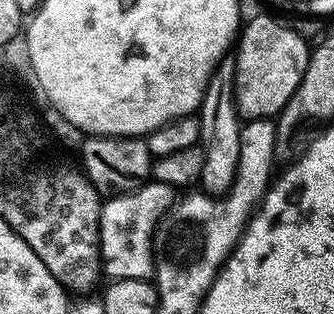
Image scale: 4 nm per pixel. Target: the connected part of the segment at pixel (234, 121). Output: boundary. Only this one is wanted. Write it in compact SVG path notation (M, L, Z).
M225 59L212 72L204 98L198 110L200 119L199 144L204 146L204 163L202 175L198 182L199 188L210 197L223 197L234 183L238 171L238 155L240 154L240 130L242 118L236 111L234 93L235 60Z

